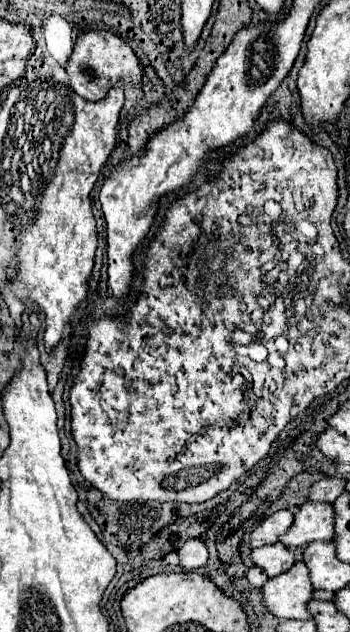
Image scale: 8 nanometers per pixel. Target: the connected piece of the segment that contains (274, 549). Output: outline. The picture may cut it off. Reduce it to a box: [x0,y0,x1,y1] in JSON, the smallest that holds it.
[251,544,295,578]

